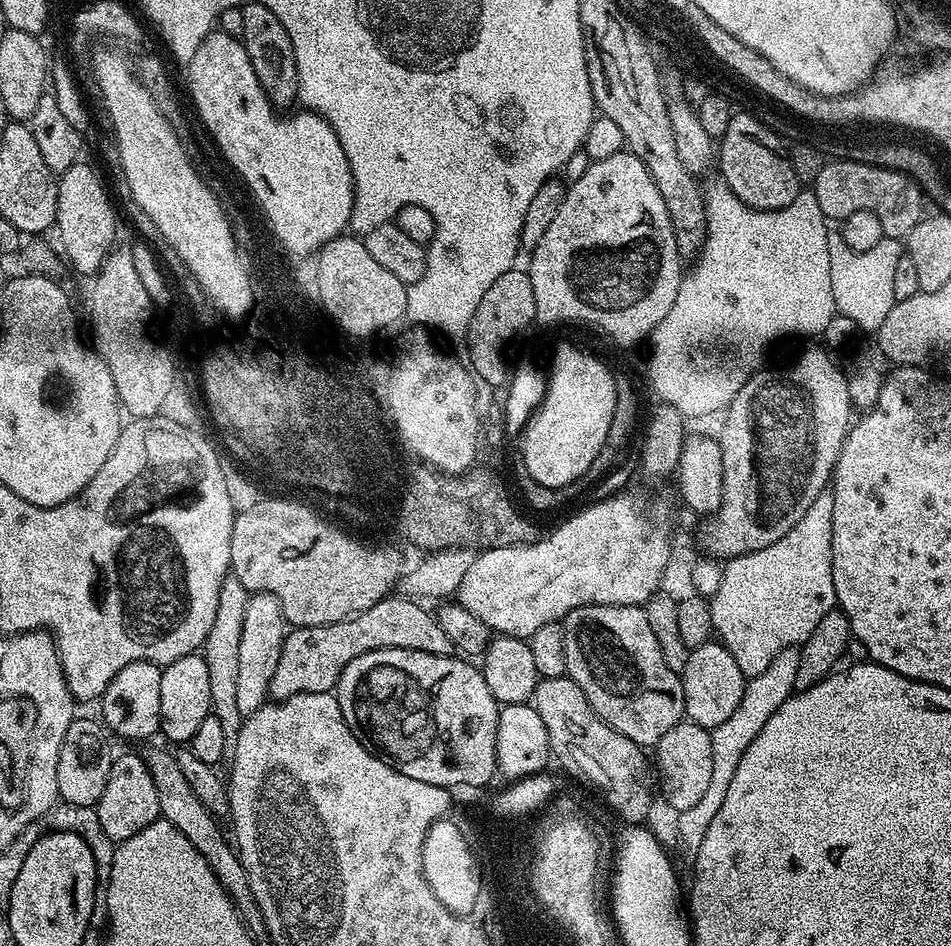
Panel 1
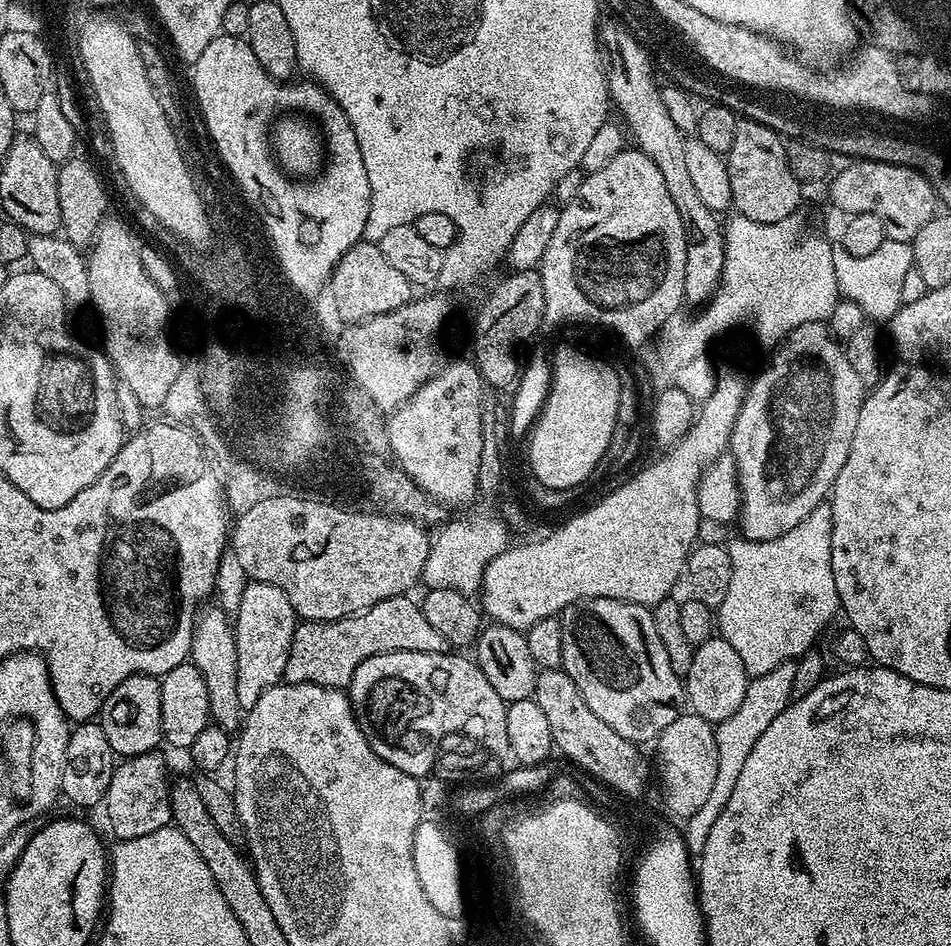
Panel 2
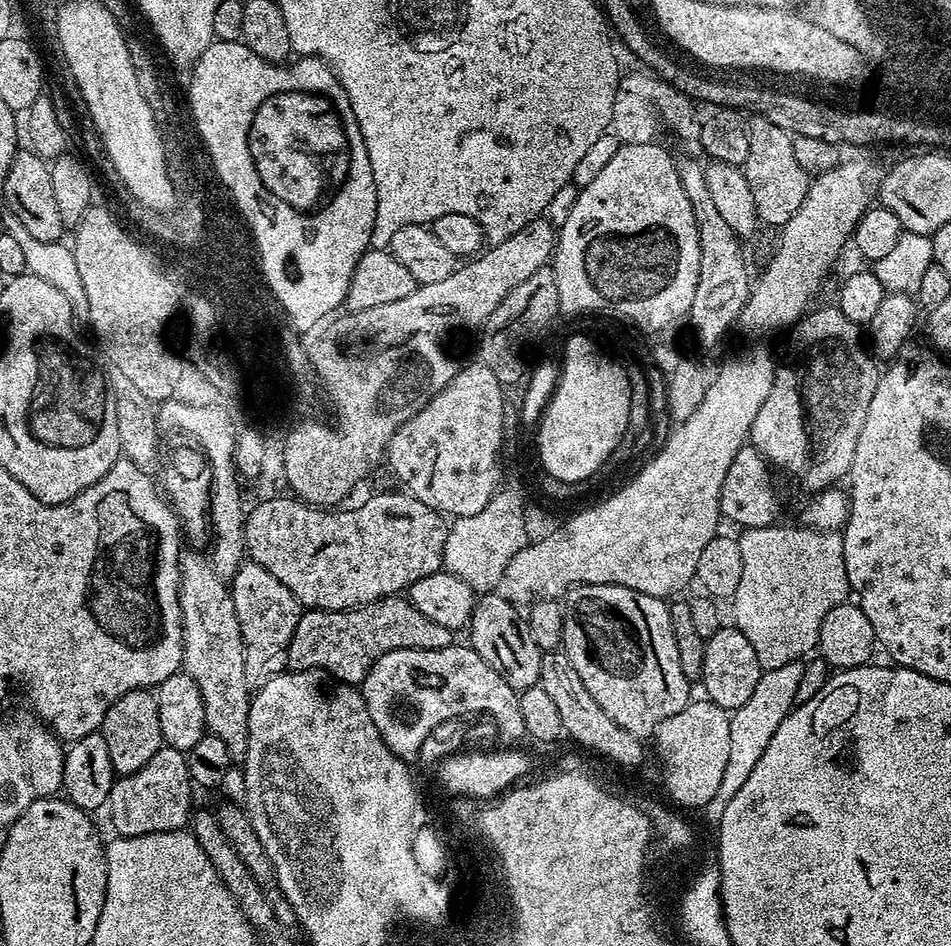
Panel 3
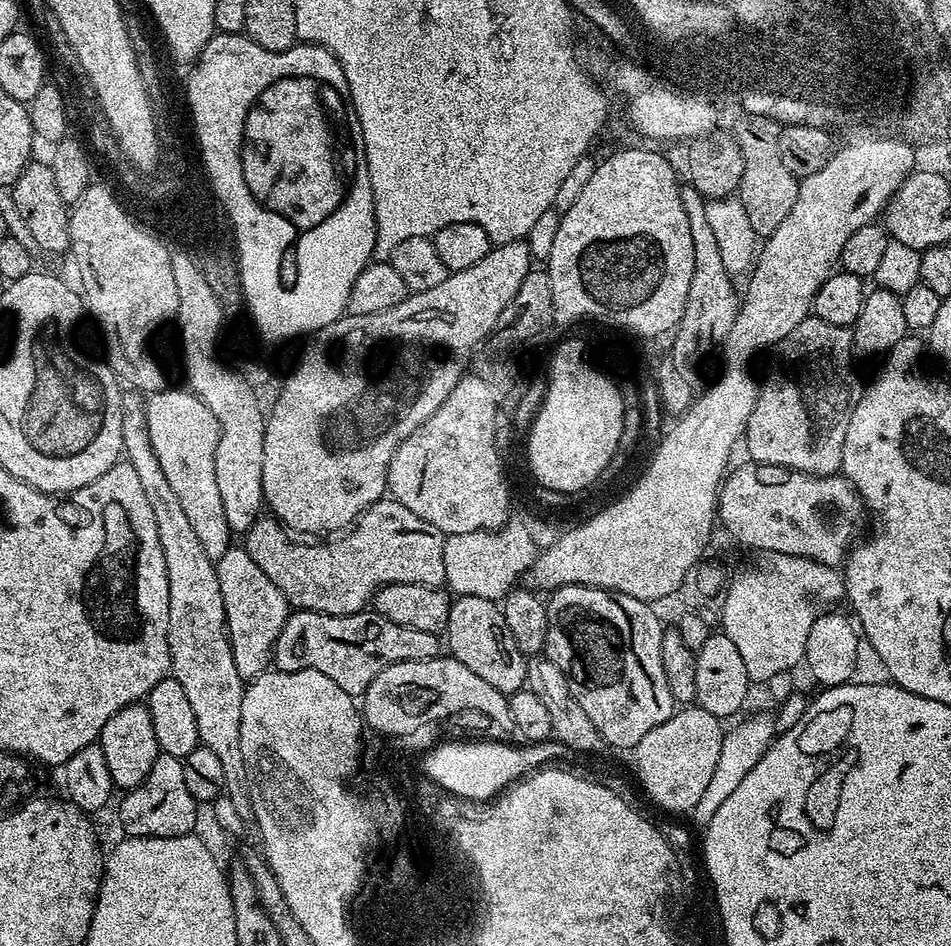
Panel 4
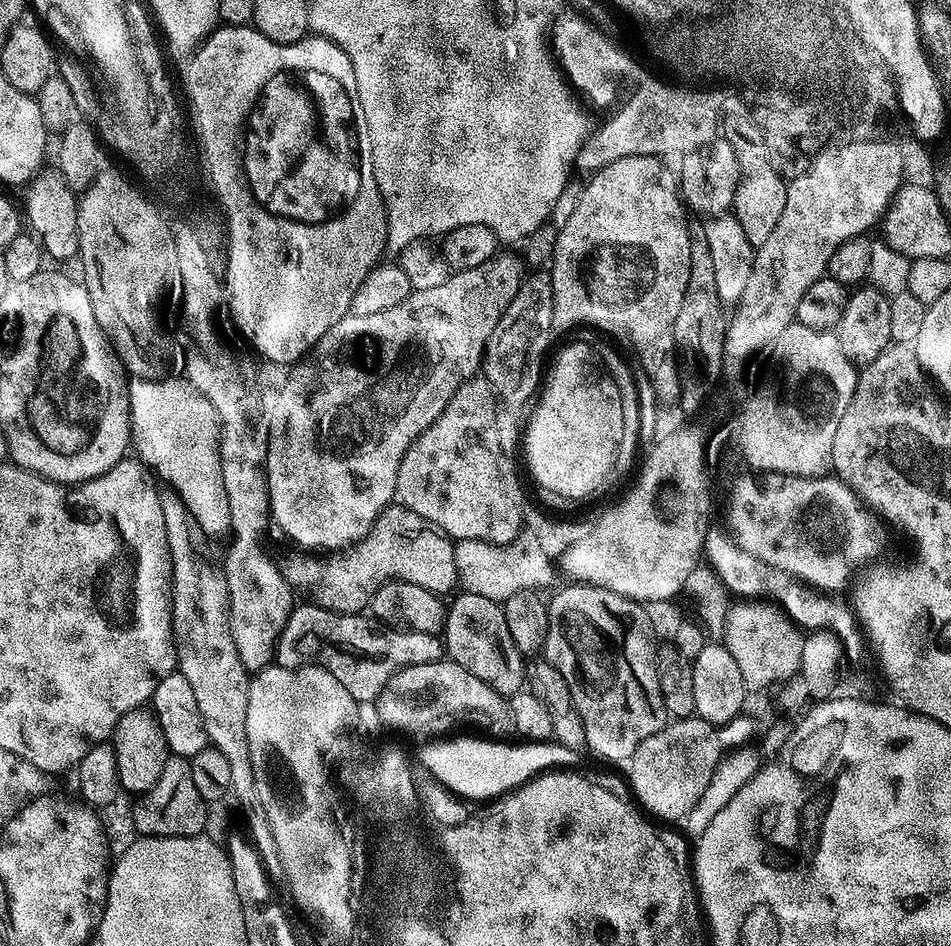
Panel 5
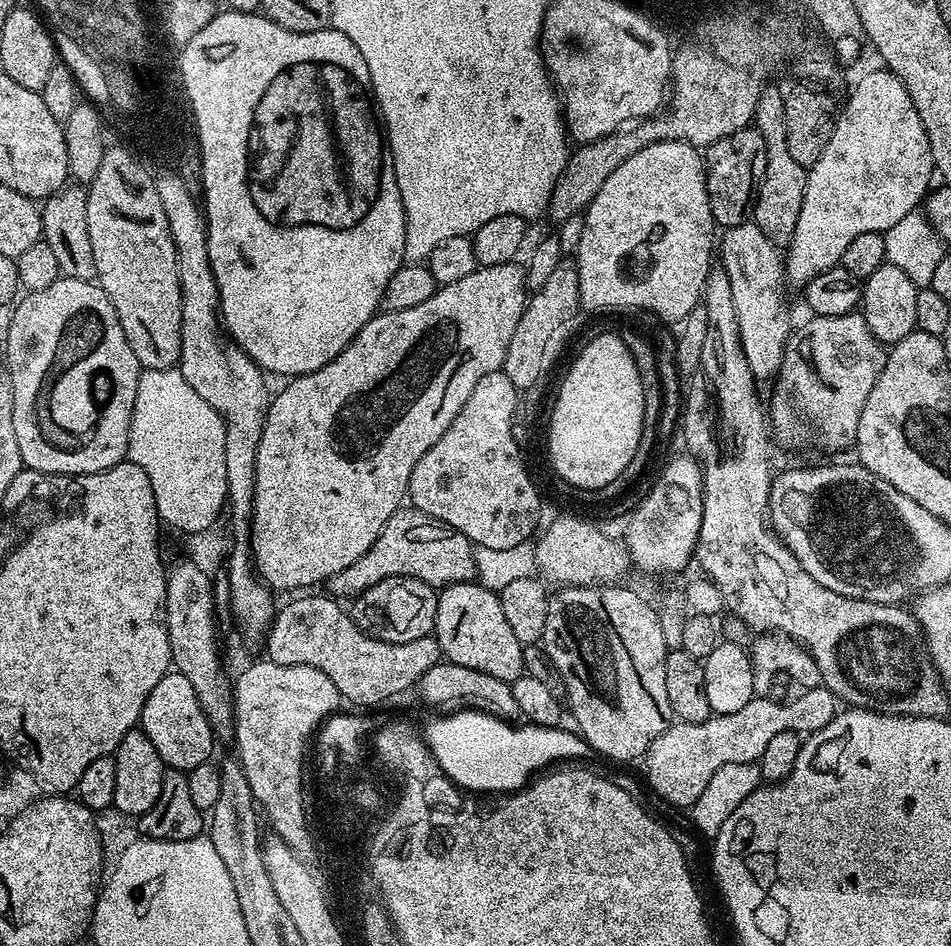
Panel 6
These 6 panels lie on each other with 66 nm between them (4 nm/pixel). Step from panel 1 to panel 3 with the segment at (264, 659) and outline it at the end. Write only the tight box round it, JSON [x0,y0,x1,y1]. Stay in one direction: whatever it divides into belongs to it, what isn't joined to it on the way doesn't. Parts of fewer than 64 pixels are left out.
[228,566,300,687]

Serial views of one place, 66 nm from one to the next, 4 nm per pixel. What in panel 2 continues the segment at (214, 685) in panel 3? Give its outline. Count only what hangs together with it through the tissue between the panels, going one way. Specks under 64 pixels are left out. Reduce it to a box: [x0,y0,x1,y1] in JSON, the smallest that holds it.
[190,606,242,732]

